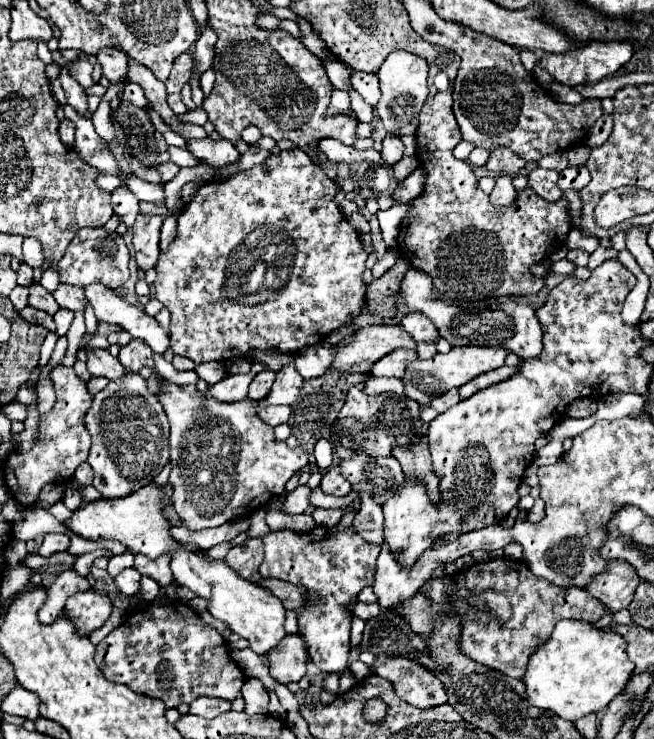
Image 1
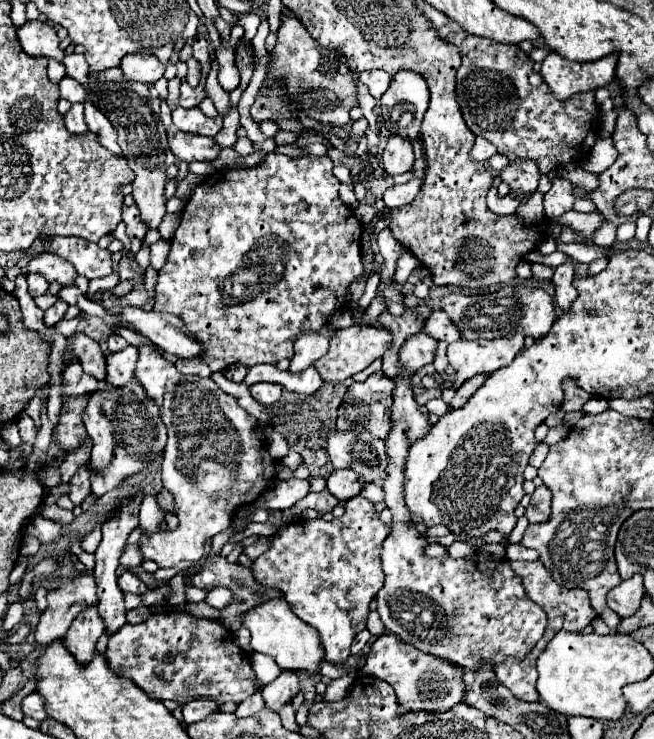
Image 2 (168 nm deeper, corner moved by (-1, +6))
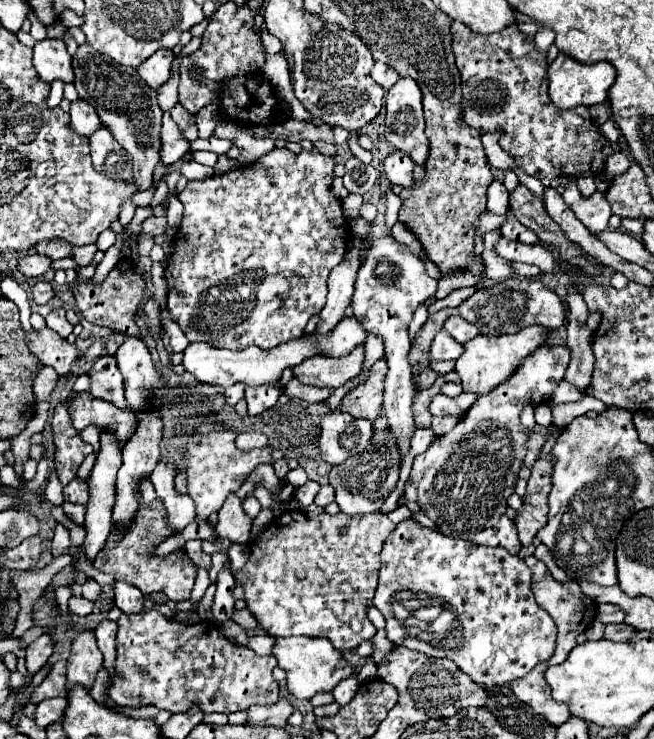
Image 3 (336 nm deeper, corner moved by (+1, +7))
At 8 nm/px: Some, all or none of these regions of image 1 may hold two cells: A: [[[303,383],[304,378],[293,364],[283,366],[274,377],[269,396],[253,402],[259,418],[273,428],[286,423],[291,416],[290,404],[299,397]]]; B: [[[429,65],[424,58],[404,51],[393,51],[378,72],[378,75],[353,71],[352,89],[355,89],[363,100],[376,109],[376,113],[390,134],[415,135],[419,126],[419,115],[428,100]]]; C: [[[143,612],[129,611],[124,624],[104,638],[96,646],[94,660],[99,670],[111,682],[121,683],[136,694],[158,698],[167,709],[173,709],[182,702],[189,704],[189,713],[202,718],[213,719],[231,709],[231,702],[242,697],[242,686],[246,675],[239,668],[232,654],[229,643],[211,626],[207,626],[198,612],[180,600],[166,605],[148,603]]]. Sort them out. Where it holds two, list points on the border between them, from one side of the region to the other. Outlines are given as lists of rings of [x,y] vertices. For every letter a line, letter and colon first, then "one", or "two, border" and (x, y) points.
A: two, border (289, 405), (268, 404), (258, 410)
B: two, border (378, 75), (380, 96), (375, 107)
C: two, border (230, 703), (226, 699), (219, 697), (201, 695), (189, 704)

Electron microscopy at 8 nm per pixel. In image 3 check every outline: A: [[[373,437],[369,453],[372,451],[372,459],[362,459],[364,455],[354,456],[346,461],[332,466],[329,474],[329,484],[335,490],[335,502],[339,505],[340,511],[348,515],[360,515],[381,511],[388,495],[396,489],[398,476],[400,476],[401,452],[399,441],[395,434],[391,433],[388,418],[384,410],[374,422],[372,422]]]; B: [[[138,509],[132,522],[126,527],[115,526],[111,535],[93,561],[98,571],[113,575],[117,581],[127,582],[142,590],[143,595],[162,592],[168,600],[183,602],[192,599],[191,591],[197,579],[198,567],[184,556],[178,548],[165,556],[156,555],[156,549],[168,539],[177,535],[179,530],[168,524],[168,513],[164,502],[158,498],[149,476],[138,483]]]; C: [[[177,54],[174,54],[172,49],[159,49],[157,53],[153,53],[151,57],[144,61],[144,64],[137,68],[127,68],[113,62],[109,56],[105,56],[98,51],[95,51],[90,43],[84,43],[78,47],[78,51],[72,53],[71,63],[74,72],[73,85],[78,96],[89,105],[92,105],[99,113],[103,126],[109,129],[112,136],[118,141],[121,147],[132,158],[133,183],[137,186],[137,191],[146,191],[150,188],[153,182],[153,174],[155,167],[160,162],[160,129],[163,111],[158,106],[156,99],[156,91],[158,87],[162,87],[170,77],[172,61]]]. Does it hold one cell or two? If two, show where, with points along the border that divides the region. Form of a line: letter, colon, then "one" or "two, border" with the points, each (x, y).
A: one
B: one
C: two, border (136, 68), (135, 70), (139, 77), (155, 91)

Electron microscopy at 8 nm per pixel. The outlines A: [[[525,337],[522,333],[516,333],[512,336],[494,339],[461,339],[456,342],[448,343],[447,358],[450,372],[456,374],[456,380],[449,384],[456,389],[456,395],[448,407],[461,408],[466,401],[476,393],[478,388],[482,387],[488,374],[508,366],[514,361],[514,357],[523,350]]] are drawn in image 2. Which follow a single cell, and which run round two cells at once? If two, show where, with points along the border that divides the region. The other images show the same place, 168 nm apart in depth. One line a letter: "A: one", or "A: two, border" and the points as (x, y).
A: two, border (487, 374), (485, 372), (478, 373), (456, 389)

